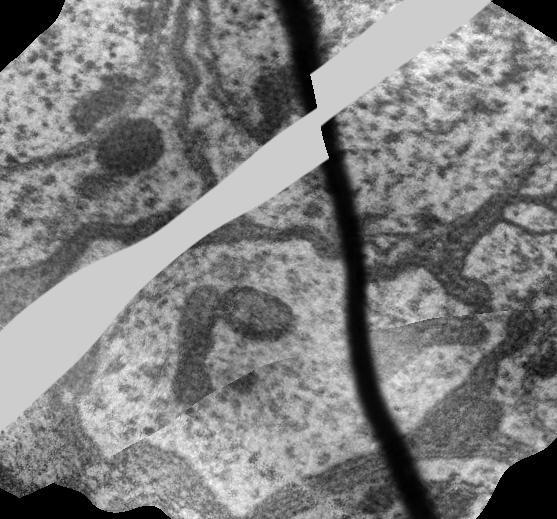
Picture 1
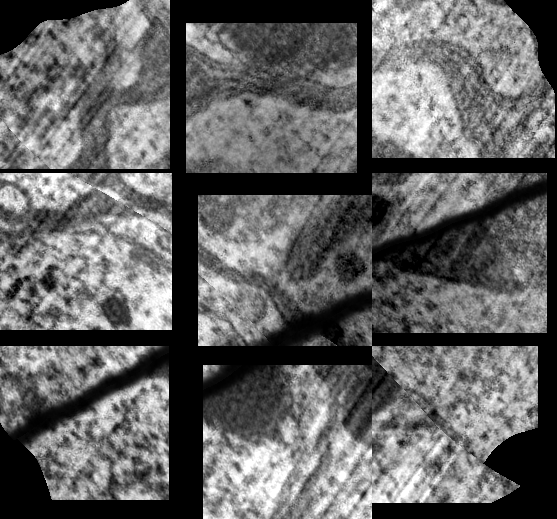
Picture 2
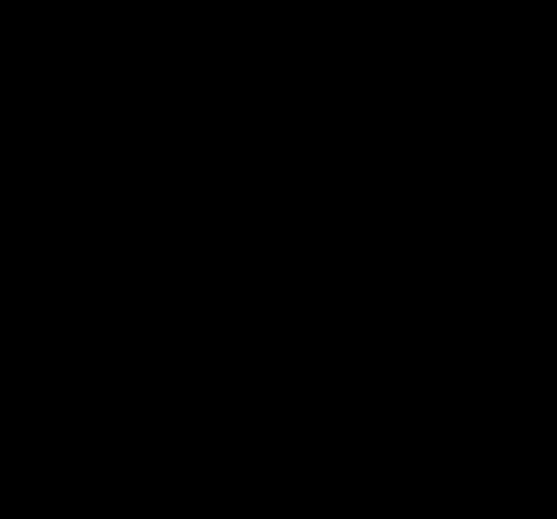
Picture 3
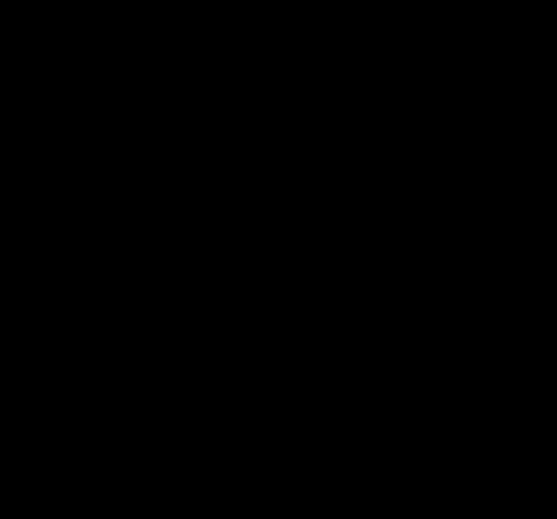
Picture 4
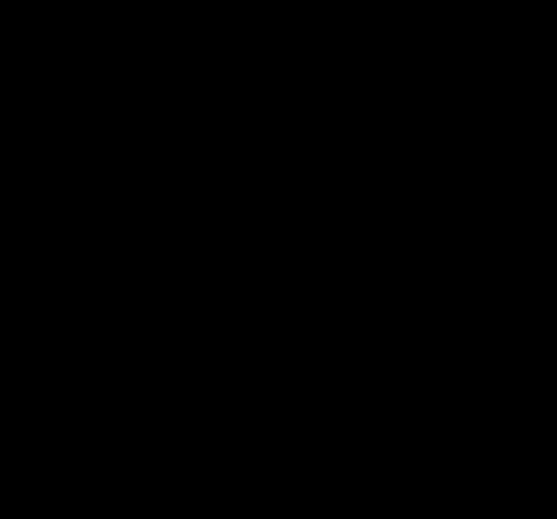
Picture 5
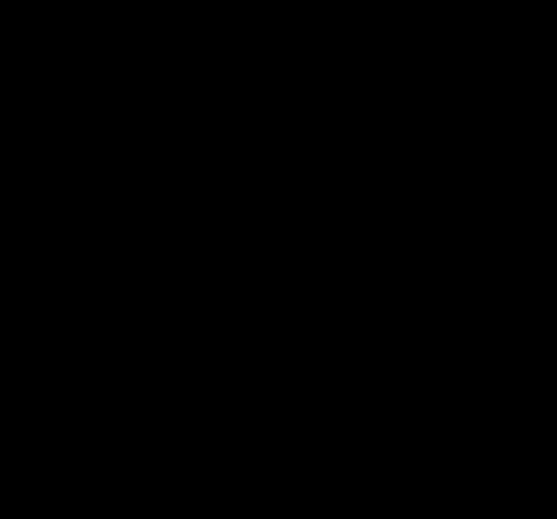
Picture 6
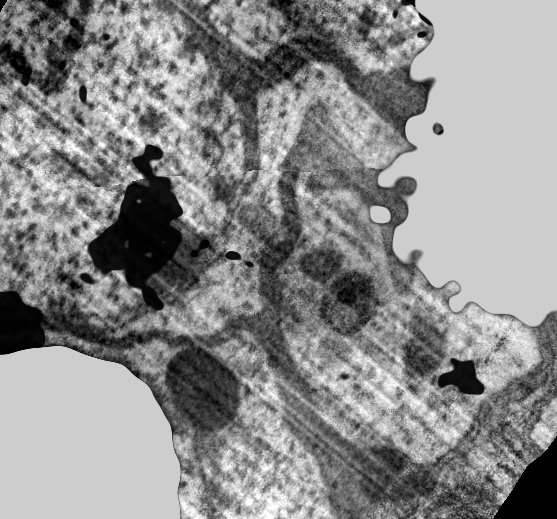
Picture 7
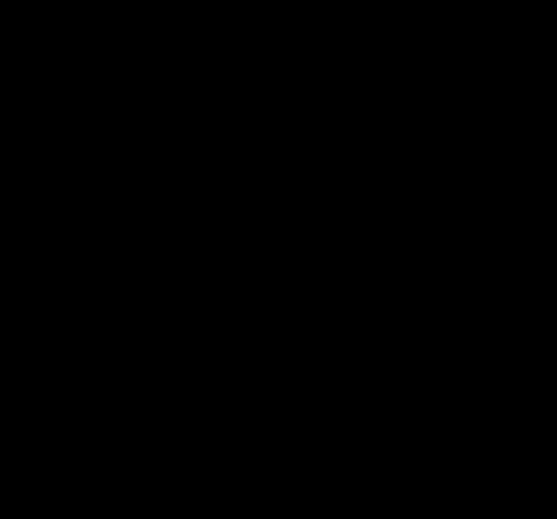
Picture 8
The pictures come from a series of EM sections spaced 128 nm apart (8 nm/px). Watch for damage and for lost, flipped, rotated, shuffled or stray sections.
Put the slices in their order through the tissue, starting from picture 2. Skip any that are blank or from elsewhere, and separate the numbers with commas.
2, 7, 1

